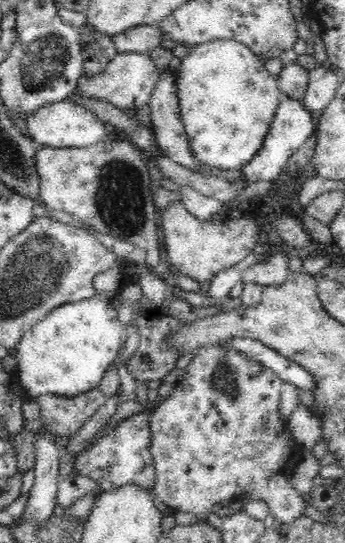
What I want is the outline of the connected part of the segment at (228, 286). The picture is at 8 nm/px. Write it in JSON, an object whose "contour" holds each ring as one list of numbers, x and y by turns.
{"contour":[[253,251,253,254,245,256,235,266,218,272,215,278,210,280,210,288,204,295,209,296,214,301,223,301,224,298,228,298,231,290,239,284,243,270,258,262,259,258,261,258,261,252]]}

